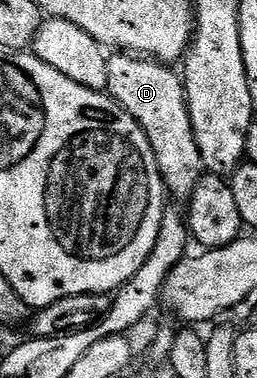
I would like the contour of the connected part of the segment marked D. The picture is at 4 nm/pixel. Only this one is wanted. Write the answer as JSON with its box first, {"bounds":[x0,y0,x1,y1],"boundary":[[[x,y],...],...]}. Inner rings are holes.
{"bounds":[105,55,204,198],"boundary":[[[114,55],[107,60],[106,66],[108,67],[108,83],[105,92],[109,93],[118,105],[122,105],[124,111],[128,111],[128,115],[132,115],[132,119],[136,119],[136,123],[144,131],[144,135],[156,155],[156,163],[167,194],[171,198],[190,198],[199,181],[202,180],[204,170],[200,147],[196,143],[196,135],[192,131],[192,119],[186,102],[186,86],[183,78],[179,74],[177,77],[170,70],[173,68],[141,55]]]}

